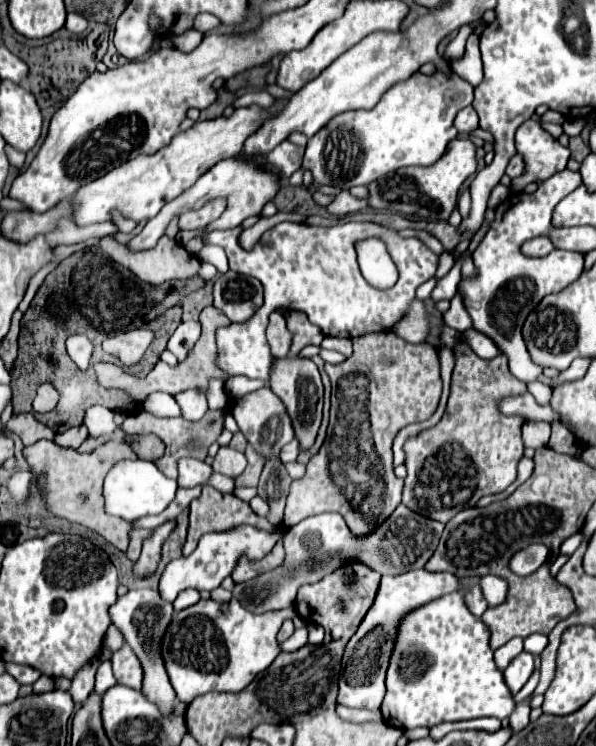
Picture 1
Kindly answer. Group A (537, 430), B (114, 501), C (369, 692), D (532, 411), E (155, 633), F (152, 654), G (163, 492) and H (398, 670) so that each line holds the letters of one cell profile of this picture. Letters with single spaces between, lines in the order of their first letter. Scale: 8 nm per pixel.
A
B G
C
D
E F
H

